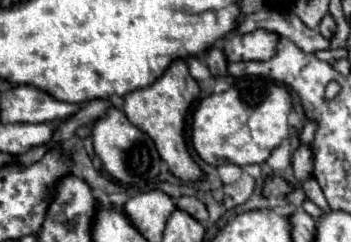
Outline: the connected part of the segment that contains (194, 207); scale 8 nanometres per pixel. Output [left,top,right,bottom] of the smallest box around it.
[176,196,208,222]

